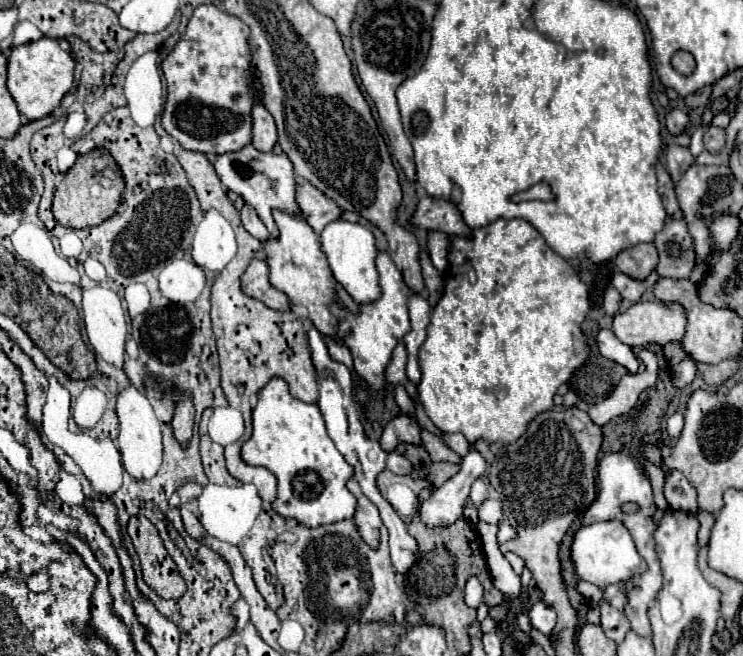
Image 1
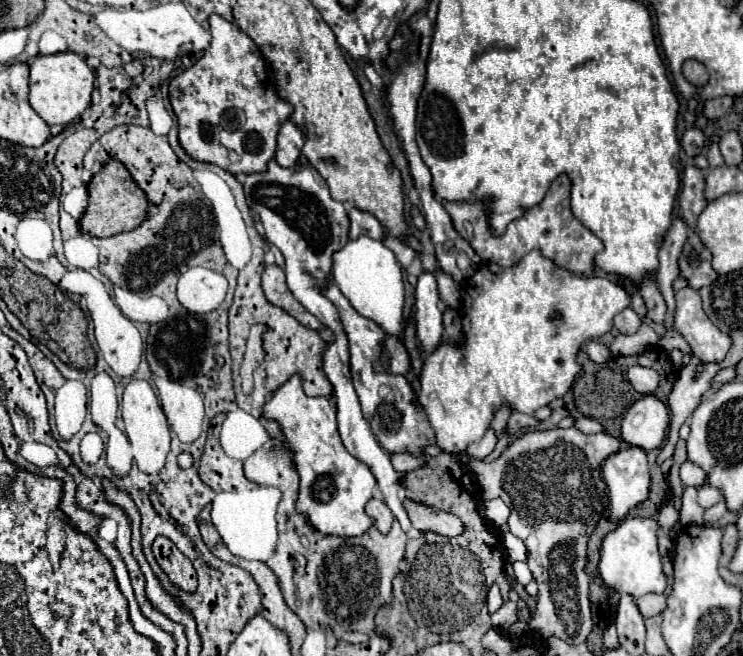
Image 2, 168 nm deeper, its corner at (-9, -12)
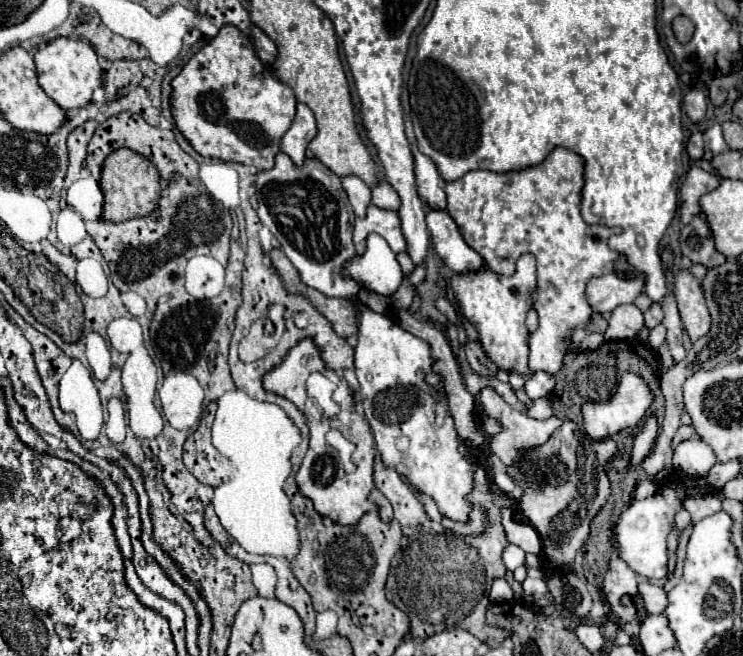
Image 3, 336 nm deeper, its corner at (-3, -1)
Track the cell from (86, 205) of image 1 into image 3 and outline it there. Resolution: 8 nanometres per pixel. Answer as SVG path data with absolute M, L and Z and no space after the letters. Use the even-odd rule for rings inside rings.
M117 149L103 161L99 187L103 191L103 215L101 215L101 219L111 221L111 223L151 215L157 207L159 191L161 191L157 169L151 165L151 161L147 161L145 157L139 157L131 149Z

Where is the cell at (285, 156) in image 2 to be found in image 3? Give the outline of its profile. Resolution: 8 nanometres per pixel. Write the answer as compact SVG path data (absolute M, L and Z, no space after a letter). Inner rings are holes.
M297 103L297 115L289 127L289 131L281 139L281 151L287 153L295 165L301 165L305 159L305 147L315 137L315 117L313 111L305 103Z

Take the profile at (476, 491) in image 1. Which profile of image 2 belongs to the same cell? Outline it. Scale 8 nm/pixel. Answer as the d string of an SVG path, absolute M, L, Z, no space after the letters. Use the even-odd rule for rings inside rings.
M485 500L481 504L481 510L485 514L485 518L489 522L493 522L495 526L505 526L507 524L507 518L509 518L509 506L503 502L503 500Z

